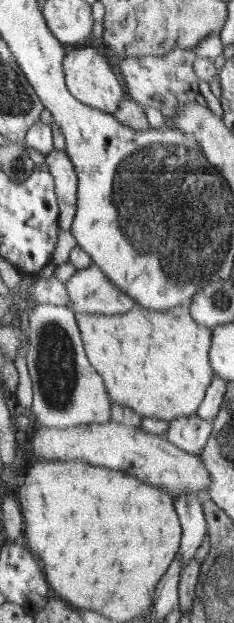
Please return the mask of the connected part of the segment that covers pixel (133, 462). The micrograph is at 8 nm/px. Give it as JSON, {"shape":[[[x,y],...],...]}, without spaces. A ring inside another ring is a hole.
{"shape":[[[113,421],[77,425],[67,429],[41,425],[33,437],[32,449],[37,458],[83,461],[129,472],[145,483],[162,488],[174,498],[198,495],[203,504],[212,484],[210,471],[200,455],[177,447],[165,436],[146,432],[141,426]]]}

